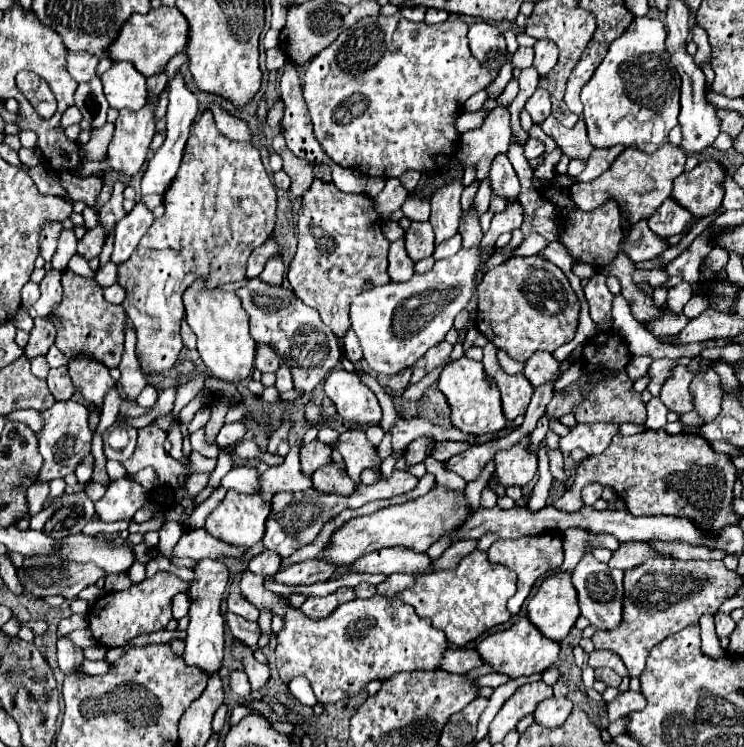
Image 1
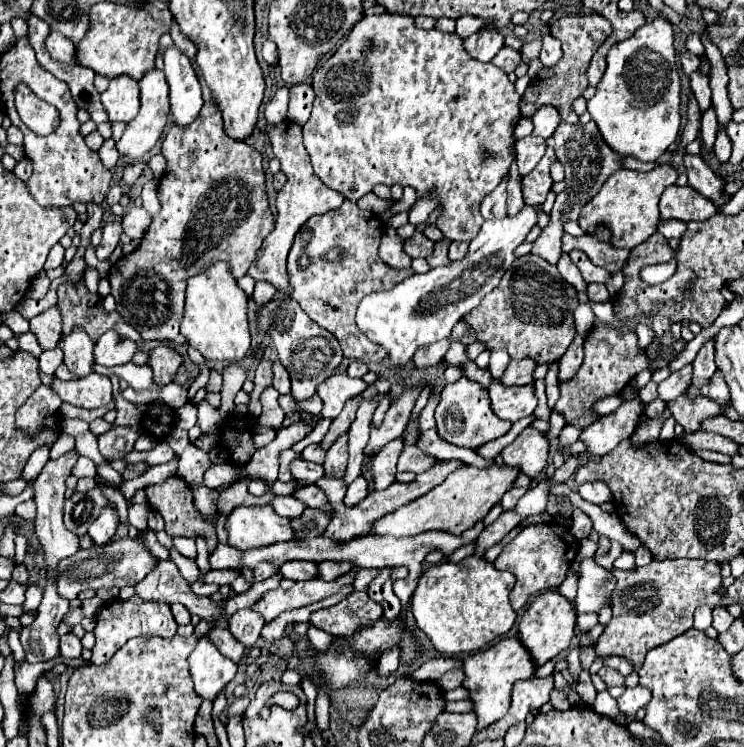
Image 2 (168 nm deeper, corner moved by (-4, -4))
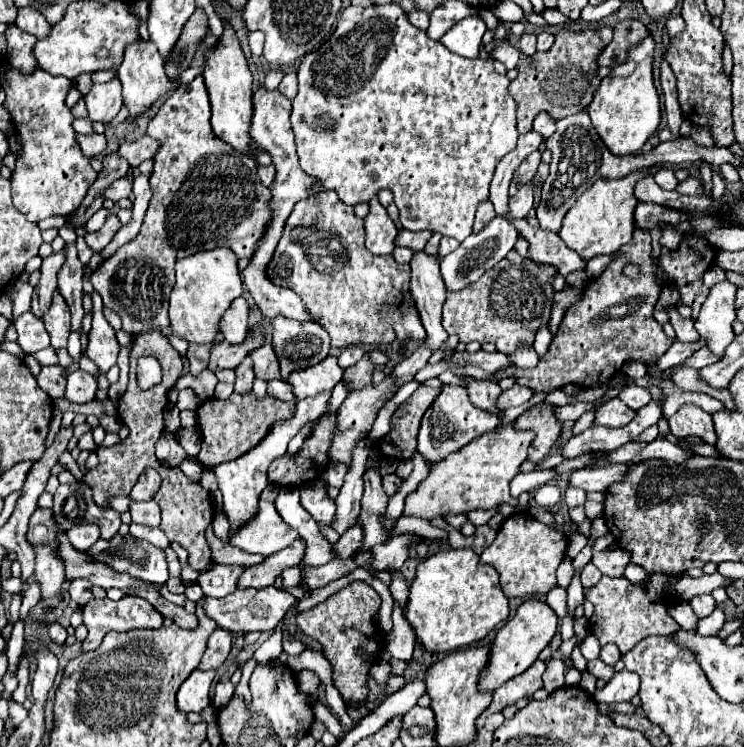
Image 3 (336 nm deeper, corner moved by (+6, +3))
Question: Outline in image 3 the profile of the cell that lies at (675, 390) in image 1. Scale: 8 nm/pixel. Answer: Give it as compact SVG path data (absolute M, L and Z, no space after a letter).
M684 404L680 410L668 420L674 436L700 436L706 444L716 444L712 416L704 412L696 404Z

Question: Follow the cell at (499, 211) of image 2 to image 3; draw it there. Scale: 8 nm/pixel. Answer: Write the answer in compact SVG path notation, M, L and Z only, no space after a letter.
M484 200L484 202L480 202L480 206L476 210L474 232L482 230L486 226L486 222L490 222L490 218L494 218L494 206L490 206L490 200Z

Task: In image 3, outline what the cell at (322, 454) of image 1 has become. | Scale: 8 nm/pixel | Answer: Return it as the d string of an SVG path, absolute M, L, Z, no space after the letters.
M366 354L362 362L354 364L354 368L344 370L344 384L348 386L348 390L360 390L362 386L370 386L372 372L374 372L374 364L368 360L368 354Z

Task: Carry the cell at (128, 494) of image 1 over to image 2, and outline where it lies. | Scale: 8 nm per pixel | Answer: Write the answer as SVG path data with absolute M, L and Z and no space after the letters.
M110 505L110 507L104 509L104 513L88 527L88 535L90 535L90 539L94 541L94 545L106 545L106 543L114 537L118 525L120 525L120 519L118 519L118 515L116 515L116 507Z

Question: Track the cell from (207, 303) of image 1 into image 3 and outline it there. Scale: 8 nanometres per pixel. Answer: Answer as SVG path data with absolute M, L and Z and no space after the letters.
M228 248L198 252L176 262L176 284L170 294L170 326L172 332L188 342L212 344L220 332L220 320L232 300L242 294L242 280L236 268L238 258Z

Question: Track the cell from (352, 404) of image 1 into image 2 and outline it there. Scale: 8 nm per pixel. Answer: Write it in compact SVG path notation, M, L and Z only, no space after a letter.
M334 373L332 377L328 377L326 381L322 381L316 387L316 395L322 399L324 409L322 409L322 417L330 417L334 419L340 409L344 407L344 401L348 397L354 397L356 393L364 391L368 385L362 379L352 379L346 373Z

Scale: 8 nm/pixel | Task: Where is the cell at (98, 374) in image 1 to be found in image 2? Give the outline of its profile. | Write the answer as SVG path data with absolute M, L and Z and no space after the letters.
M74 327L70 333L62 335L58 347L64 351L64 363L70 369L70 373L78 377L92 373L94 341L88 337L88 333L84 333L84 329Z

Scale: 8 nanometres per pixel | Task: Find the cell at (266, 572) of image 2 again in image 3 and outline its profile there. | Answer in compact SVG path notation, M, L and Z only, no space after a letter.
M218 564L216 568L202 572L198 578L198 584L202 586L206 596L224 598L238 588L238 578L242 576L242 570L246 570L246 566Z

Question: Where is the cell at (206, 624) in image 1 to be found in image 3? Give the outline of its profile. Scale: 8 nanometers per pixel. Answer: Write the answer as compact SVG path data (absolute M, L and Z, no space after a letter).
M194 670L178 690L178 708L182 712L200 712L210 704L210 686L216 670Z

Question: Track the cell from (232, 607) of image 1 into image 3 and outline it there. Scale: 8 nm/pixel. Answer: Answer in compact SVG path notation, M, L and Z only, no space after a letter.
M216 626L214 634L210 634L210 638L208 638L208 646L206 646L206 652L202 656L200 668L202 670L218 668L226 660L230 650L232 650L232 634L230 634L230 630L222 630L220 626Z

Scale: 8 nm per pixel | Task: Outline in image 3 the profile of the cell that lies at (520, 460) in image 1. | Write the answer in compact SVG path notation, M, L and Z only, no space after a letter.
M540 402L532 406L530 410L526 410L524 414L520 414L514 422L514 428L534 432L534 442L530 444L528 460L538 464L548 454L548 450L554 446L562 424L554 418L552 406Z

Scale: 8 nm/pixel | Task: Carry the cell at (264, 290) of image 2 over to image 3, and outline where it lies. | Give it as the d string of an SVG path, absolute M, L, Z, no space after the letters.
M240 296L232 302L220 322L220 332L228 344L240 344L248 332L248 302Z

